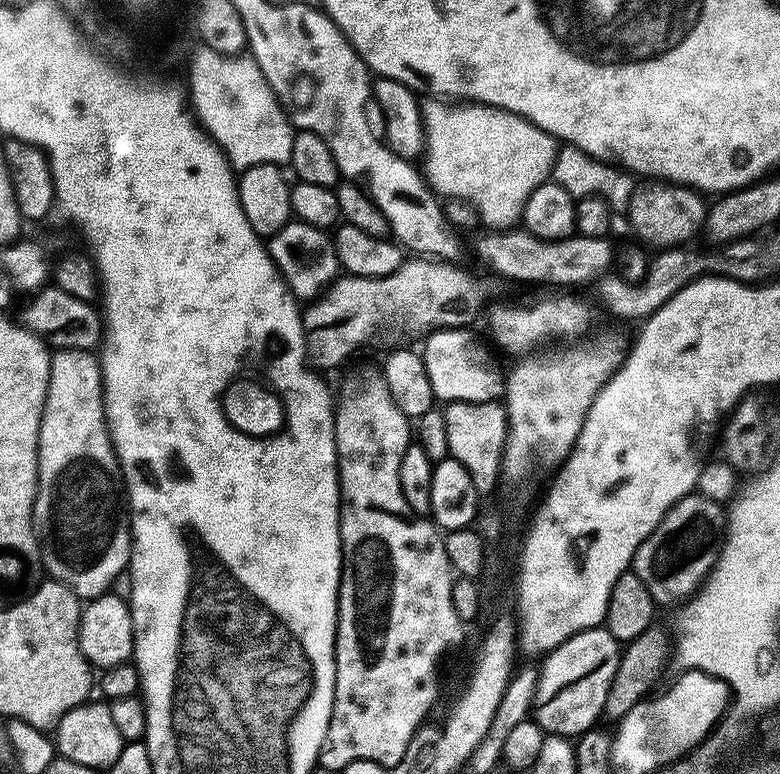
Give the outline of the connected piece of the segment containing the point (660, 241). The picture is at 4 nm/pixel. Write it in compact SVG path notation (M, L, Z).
M640 182L633 187L626 209L628 224L641 245L652 250L684 246L697 231L701 231L706 215L706 204L693 189L671 182Z

